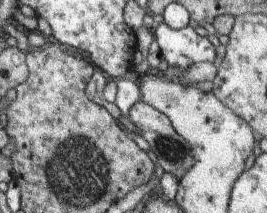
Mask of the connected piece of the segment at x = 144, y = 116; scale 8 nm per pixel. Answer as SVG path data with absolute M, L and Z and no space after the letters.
M142 100L132 106L128 118L148 141L155 163L173 174L180 183L186 171L194 165L194 157L190 145L176 133L170 119Z

